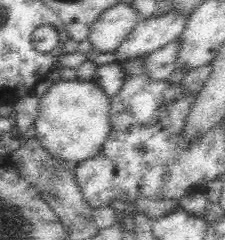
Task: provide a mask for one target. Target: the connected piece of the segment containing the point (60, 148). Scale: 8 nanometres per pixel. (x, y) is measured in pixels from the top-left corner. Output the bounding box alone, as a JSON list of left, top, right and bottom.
[32,79,111,166]

